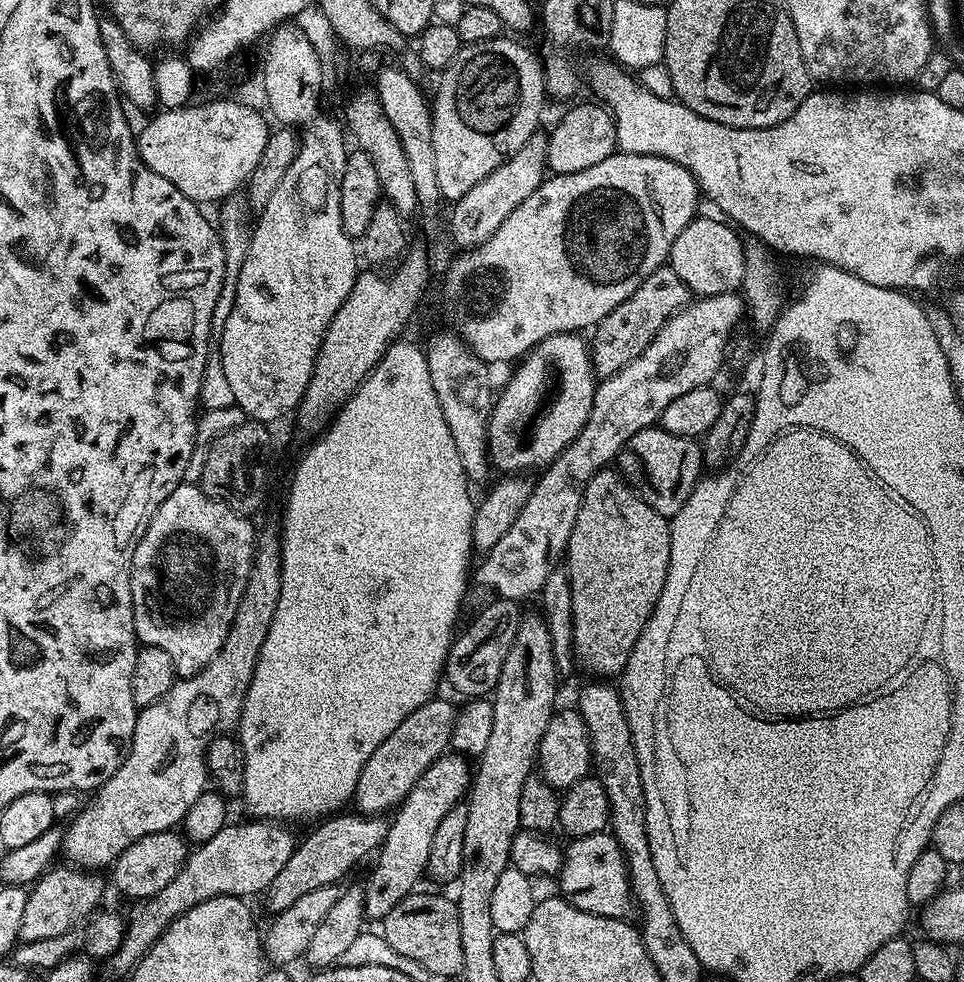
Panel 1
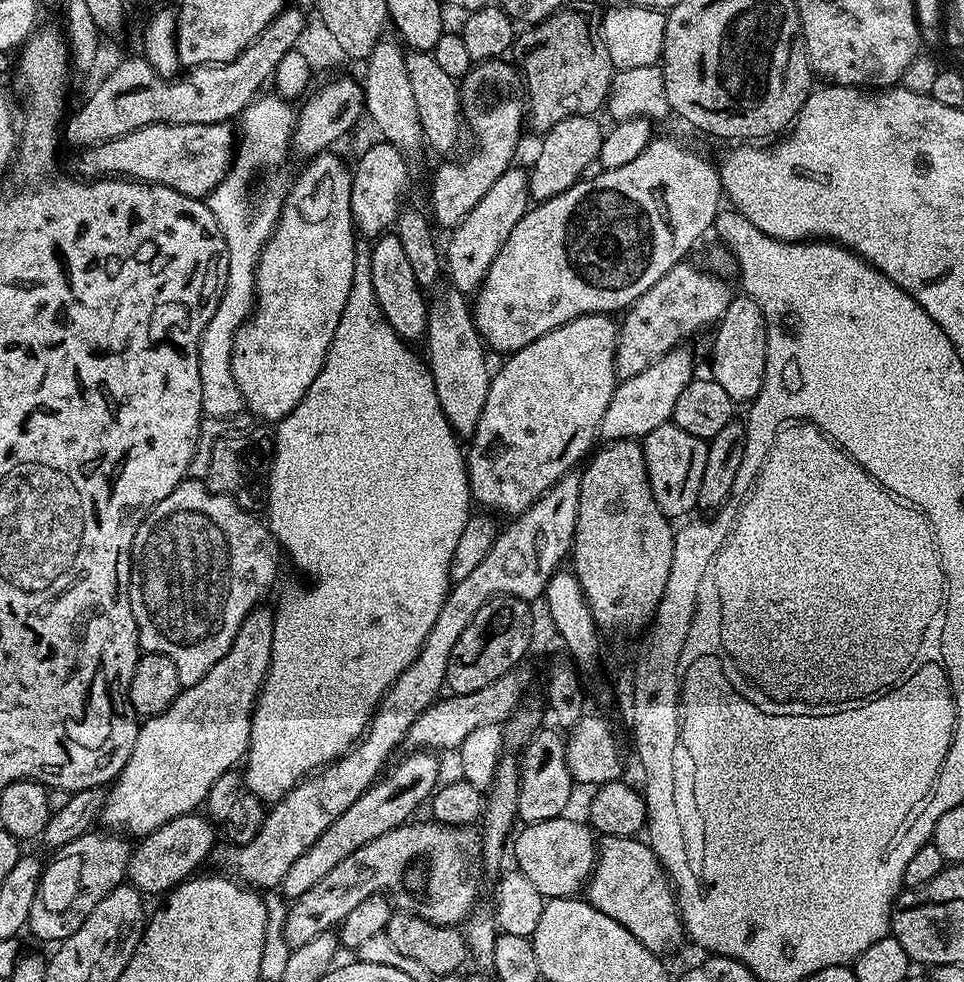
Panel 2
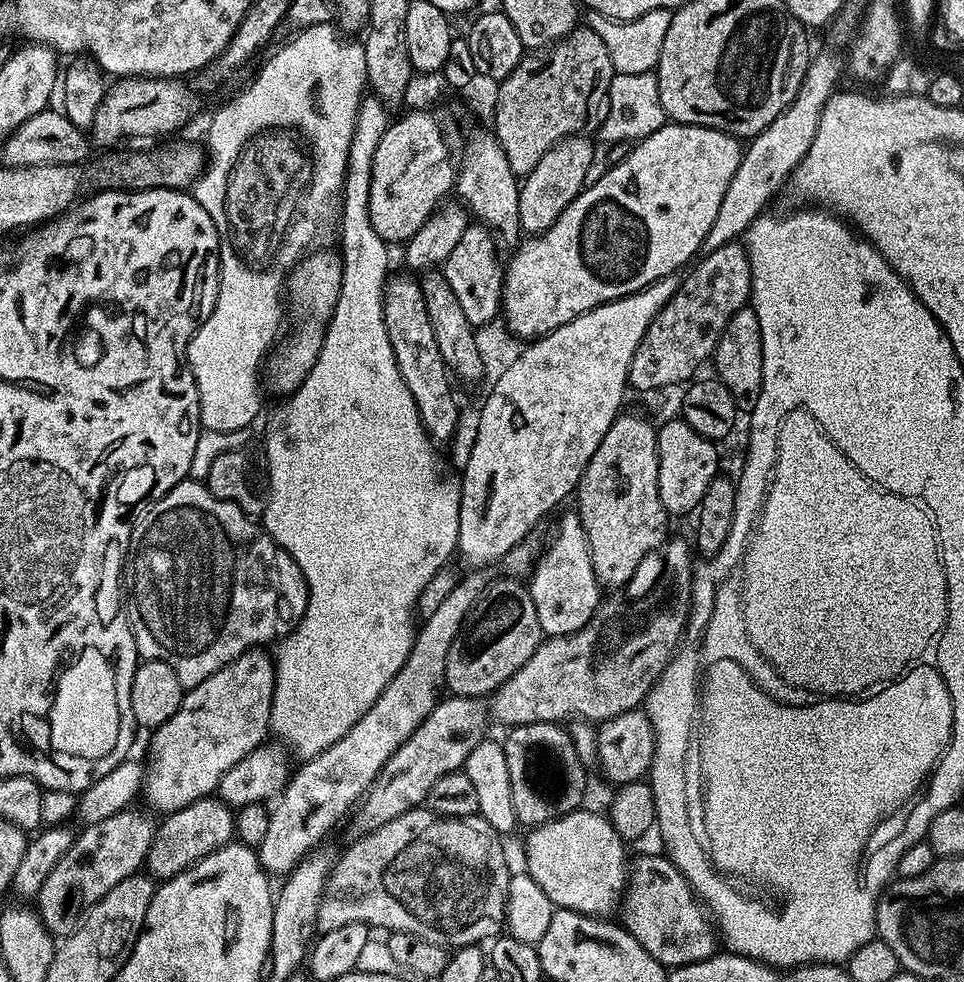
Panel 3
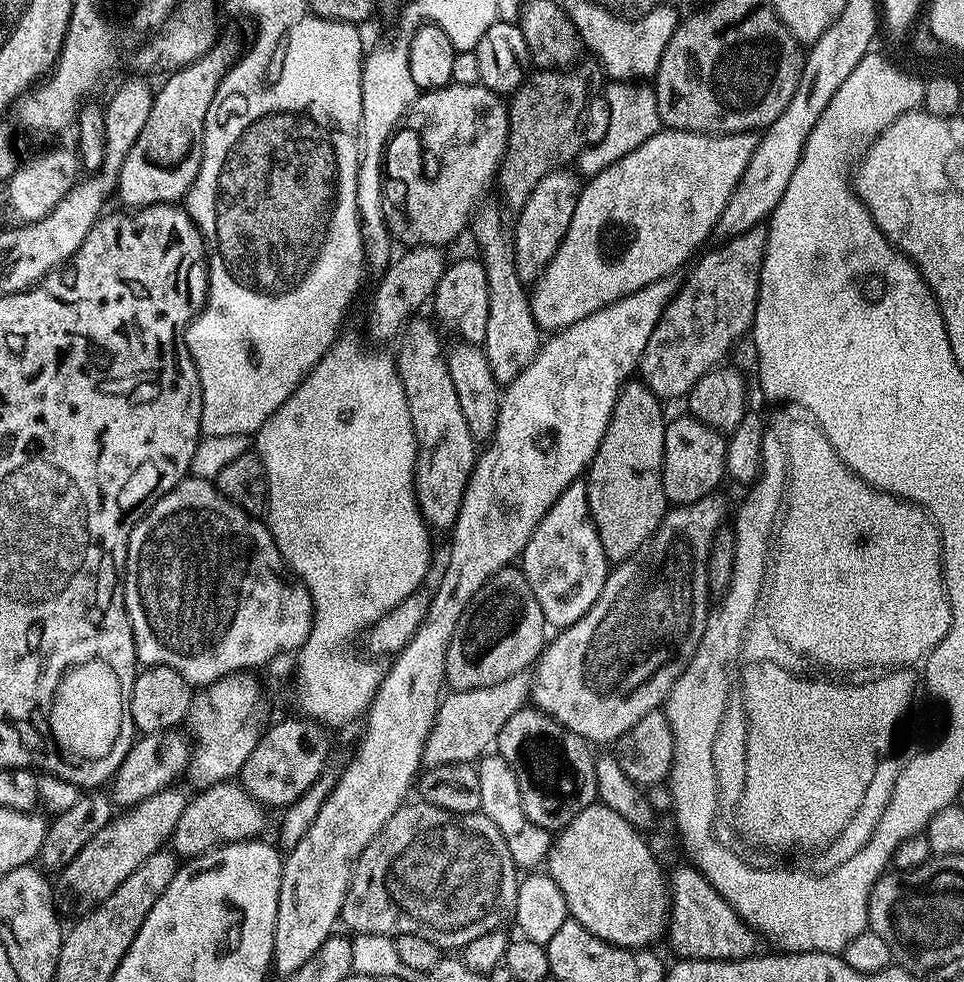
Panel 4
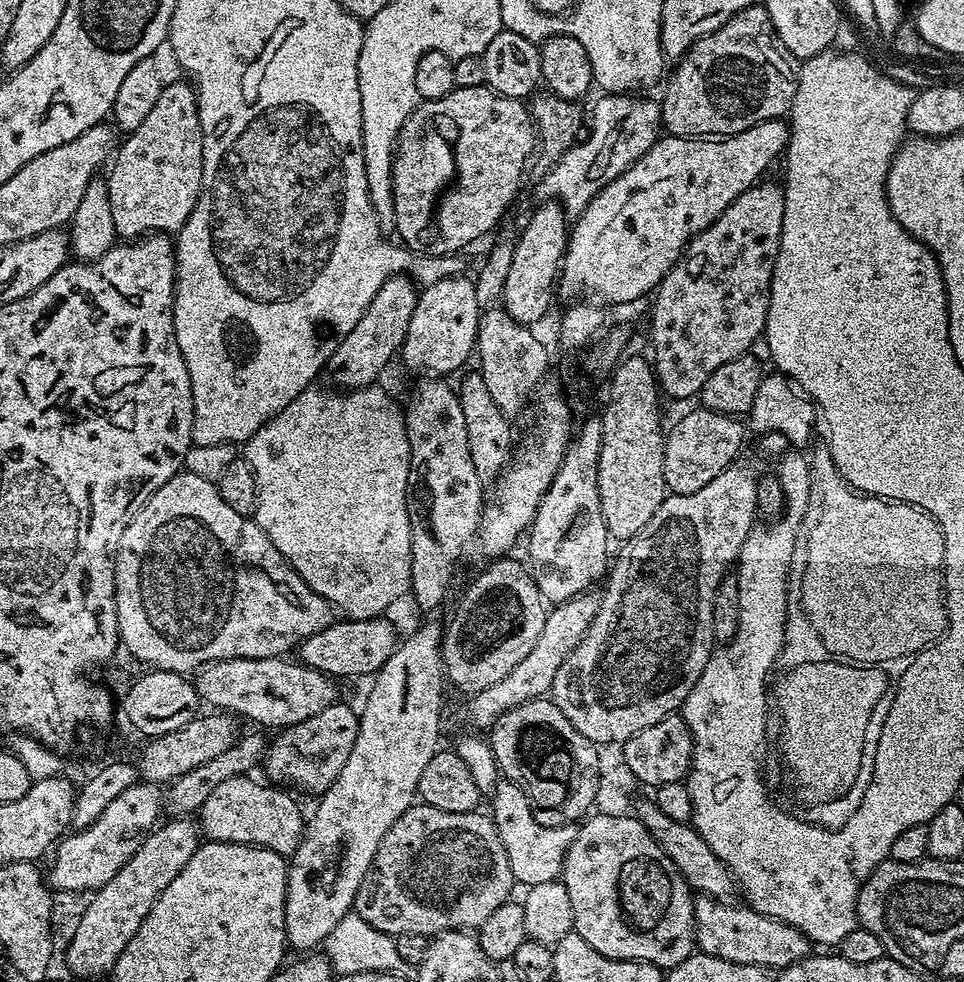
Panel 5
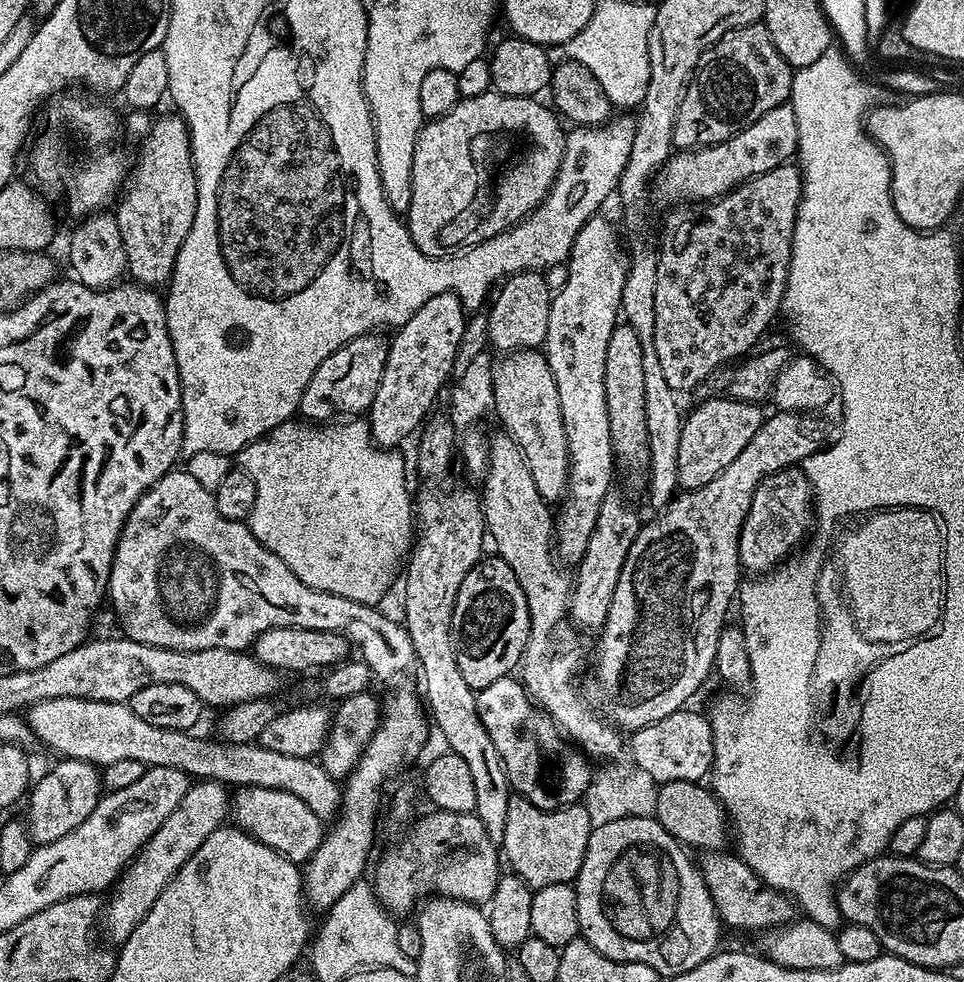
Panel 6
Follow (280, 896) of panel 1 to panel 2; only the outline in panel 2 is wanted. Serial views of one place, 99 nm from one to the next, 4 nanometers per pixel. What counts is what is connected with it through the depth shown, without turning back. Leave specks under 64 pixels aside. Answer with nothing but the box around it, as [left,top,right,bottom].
[282,750,442,901]

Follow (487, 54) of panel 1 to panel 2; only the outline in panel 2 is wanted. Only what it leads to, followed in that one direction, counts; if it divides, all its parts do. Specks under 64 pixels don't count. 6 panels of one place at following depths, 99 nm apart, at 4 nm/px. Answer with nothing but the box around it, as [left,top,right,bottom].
[430,59,526,230]

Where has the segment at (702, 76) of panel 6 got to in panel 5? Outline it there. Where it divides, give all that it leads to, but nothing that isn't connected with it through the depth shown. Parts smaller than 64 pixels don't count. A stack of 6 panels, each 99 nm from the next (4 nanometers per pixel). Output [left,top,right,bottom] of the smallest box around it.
[659,2,798,138]

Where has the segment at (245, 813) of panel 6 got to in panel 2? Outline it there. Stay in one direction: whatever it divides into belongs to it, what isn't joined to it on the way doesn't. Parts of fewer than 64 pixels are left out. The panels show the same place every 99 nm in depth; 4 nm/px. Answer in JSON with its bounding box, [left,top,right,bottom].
[127,814,218,897]

